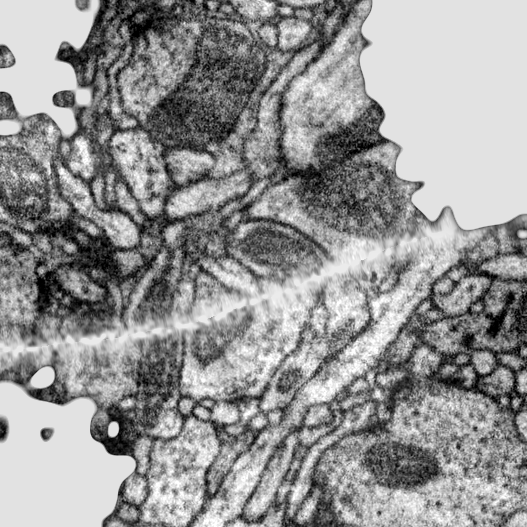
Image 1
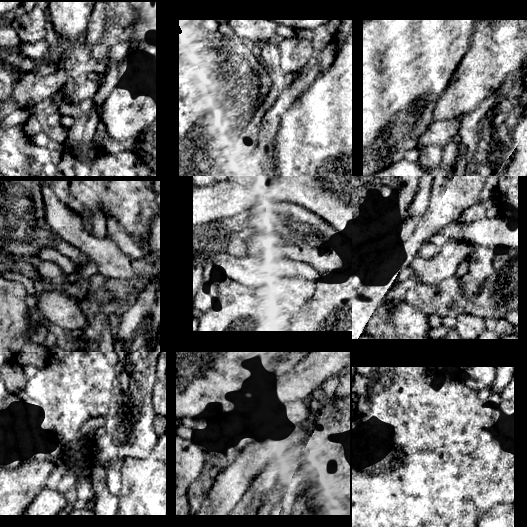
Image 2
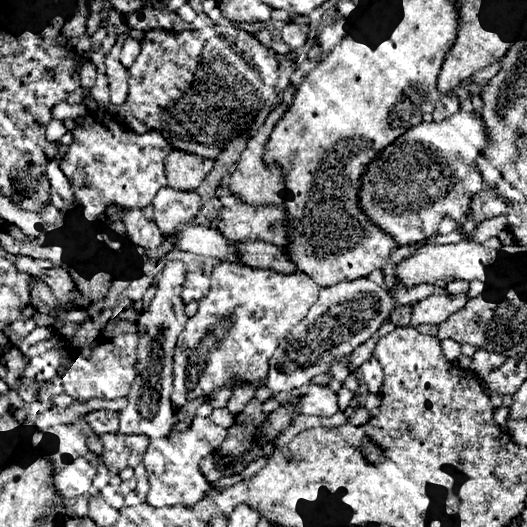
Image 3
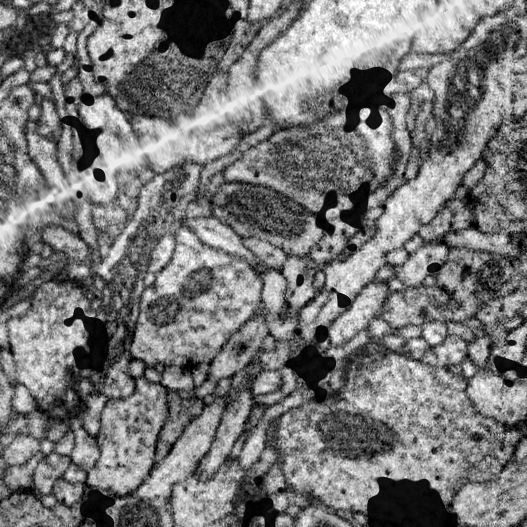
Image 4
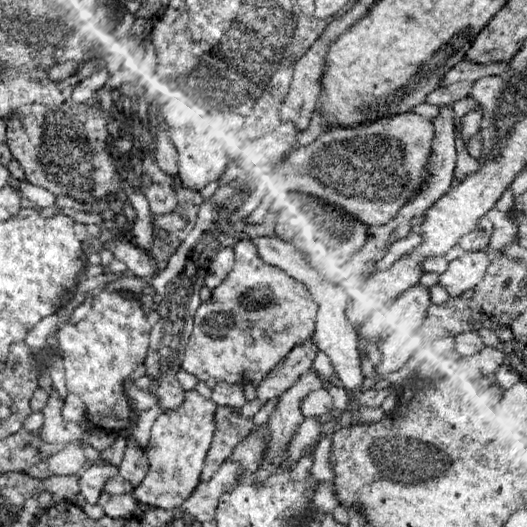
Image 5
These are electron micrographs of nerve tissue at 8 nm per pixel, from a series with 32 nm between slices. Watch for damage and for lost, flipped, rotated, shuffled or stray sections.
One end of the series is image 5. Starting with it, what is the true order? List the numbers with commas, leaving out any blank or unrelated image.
5, 4, 1, 2, 3

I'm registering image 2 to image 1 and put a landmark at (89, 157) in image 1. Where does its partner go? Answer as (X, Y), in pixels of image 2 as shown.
(79, 185)

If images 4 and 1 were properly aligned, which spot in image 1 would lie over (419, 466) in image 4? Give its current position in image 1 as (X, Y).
(470, 494)

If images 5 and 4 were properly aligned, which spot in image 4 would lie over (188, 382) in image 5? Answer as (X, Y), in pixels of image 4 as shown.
(136, 368)

